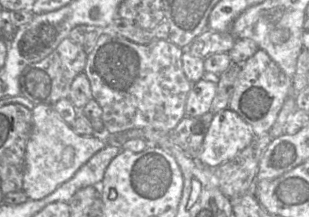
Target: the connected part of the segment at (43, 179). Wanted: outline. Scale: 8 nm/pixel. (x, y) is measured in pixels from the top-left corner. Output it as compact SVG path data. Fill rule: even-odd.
M38 104L31 111L33 127L26 146L22 190L29 200L40 200L69 180L95 153L111 144L114 136L77 134L60 117L53 105Z

